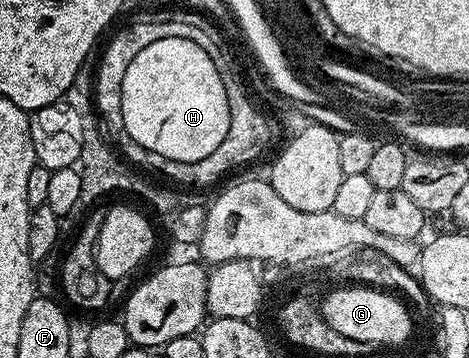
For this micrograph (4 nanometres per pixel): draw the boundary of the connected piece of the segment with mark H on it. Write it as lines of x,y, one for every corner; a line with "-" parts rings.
168,39
168,43
148,47
148,51
144,51
144,55
132,63
128,79
124,79
124,119
128,119
128,132
132,131
132,135
144,143
144,147
164,151
164,155
172,155
172,159
200,159
200,155
208,155
208,151
220,143
224,127
230,126
228,94
215,63
208,63
208,59
204,59
204,54
192,43

